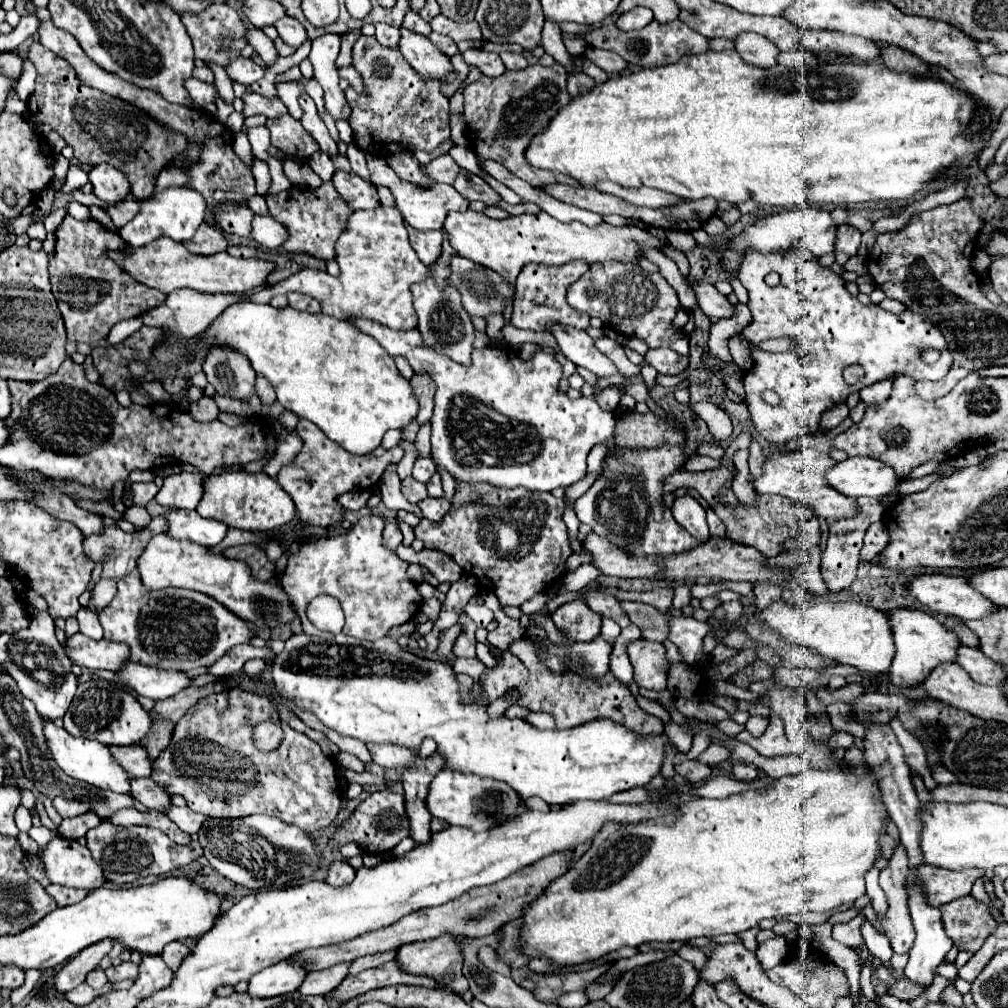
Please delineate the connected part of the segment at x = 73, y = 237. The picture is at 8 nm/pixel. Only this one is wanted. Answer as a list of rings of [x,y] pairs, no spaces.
[[[67,214],[55,236],[57,246],[49,260],[49,276],[51,292],[57,298],[65,320],[67,340],[87,344],[99,342],[109,336],[109,330],[117,322],[141,316],[165,302],[165,294],[135,282],[125,270],[121,270],[121,266],[115,264],[115,260],[109,258],[109,250],[121,250],[117,246],[127,246],[117,232],[107,230],[97,220],[75,220]]]

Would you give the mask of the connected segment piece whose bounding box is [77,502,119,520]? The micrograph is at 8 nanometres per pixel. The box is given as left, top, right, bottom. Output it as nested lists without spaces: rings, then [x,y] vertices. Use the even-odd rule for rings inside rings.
[[[77,502],[81,508],[85,508],[85,510],[93,510],[93,512],[97,512],[97,514],[101,514],[101,516],[111,516],[111,518],[119,518],[119,512],[115,512],[107,502]]]

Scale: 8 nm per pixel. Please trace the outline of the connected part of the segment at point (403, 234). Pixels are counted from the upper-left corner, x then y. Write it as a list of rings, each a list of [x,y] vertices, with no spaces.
[[[379,206],[375,210],[353,212],[347,220],[347,228],[337,240],[335,250],[335,260],[341,270],[337,278],[323,270],[305,268],[299,274],[275,284],[273,288],[257,292],[251,296],[251,300],[269,304],[271,296],[301,292],[321,302],[321,314],[333,316],[337,320],[353,322],[357,318],[367,318],[393,330],[413,330],[417,326],[411,292],[407,292],[405,286],[423,280],[423,276],[427,276],[427,268],[419,262],[415,250],[411,248],[407,228],[397,208]]]

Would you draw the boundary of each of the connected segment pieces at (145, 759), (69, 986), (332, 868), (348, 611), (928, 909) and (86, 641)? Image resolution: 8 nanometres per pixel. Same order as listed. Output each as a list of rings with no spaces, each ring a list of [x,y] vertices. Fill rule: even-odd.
[[[113,746],[111,748],[115,760],[125,768],[129,770],[131,776],[135,778],[141,778],[141,776],[151,776],[153,772],[153,760],[149,758],[147,750],[143,746]]]
[[[103,940],[97,942],[89,948],[85,948],[81,954],[77,954],[75,958],[71,958],[57,974],[55,974],[55,990],[61,990],[61,994],[73,990],[75,986],[79,986],[81,982],[85,982],[85,976],[101,962],[103,956],[109,954],[111,946],[115,942],[113,940]]]
[[[341,860],[341,862],[331,862],[331,864],[329,864],[327,882],[329,882],[331,886],[345,886],[345,884],[353,882],[353,878],[355,878],[355,870],[353,870],[345,860]]]
[[[371,514],[361,516],[347,532],[335,537],[322,537],[319,542],[299,544],[295,536],[287,534],[285,542],[289,544],[289,562],[280,575],[281,586],[295,602],[305,634],[333,638],[331,632],[317,630],[305,614],[307,604],[321,594],[339,600],[345,612],[343,634],[361,640],[379,640],[393,626],[409,622],[409,618],[419,612],[423,600],[417,584],[407,578],[409,564],[403,562],[393,550],[383,546],[383,528],[383,518]]]
[[[913,882],[913,886],[909,886],[909,912],[911,912],[911,920],[915,926],[915,942],[913,942],[913,950],[909,952],[909,962],[905,966],[905,976],[917,984],[925,984],[929,986],[933,982],[933,970],[939,966],[939,962],[943,962],[943,958],[947,956],[947,952],[953,946],[953,940],[945,934],[943,930],[943,922],[941,922],[941,910],[933,908],[925,902],[925,894],[921,894],[919,890],[921,882]]]
[[[75,634],[65,642],[65,654],[73,664],[89,670],[117,672],[129,660],[129,646],[109,640],[91,640],[83,634]]]

